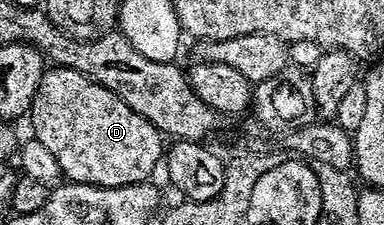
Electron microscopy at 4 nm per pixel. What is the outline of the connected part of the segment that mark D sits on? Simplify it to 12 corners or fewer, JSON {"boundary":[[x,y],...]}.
{"boundary":[[44,70],[34,138],[73,183],[146,183],[164,136],[119,95]]}

